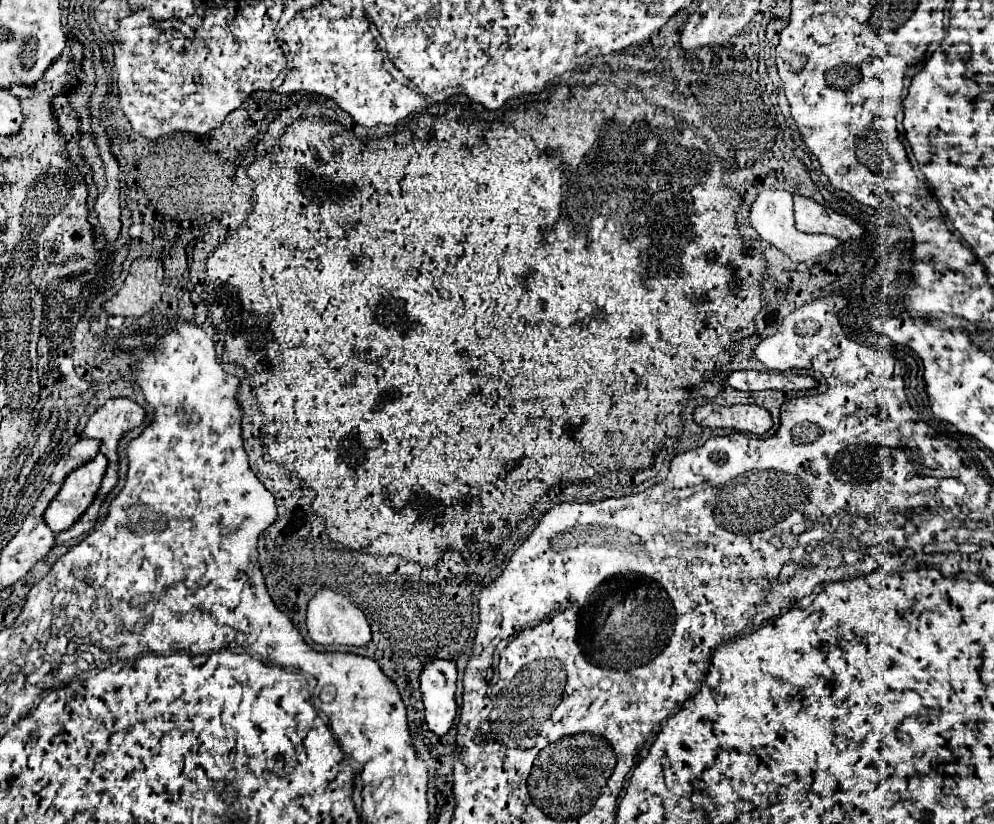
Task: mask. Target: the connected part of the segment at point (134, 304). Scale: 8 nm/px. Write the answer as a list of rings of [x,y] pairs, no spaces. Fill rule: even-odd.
[[[146,256],[136,258],[134,266],[132,266],[132,272],[128,274],[128,278],[126,278],[124,286],[120,288],[118,296],[108,300],[104,304],[104,310],[108,314],[114,314],[114,316],[142,316],[142,314],[150,312],[156,304],[154,298],[156,298],[156,292],[158,292],[162,280],[164,280],[164,264],[162,264],[160,258],[146,258]]]

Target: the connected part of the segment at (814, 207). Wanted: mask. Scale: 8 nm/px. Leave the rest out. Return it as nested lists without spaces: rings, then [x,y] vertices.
[[[794,196],[794,218],[800,232],[828,234],[840,240],[860,240],[866,234],[866,230],[852,218],[840,216],[804,196]]]

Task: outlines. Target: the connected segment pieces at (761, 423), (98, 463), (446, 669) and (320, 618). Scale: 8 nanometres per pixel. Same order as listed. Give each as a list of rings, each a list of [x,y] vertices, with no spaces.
[[[706,404],[694,410],[694,422],[706,428],[730,428],[738,432],[764,434],[772,428],[772,416],[766,408],[756,404],[716,406]]]
[[[98,454],[96,460],[80,466],[80,470],[74,470],[74,474],[64,480],[58,498],[54,498],[54,502],[48,506],[48,512],[44,512],[50,528],[56,534],[72,528],[88,510],[100,490],[106,468],[108,458],[104,454]]]
[[[432,662],[420,674],[426,724],[436,736],[444,736],[456,718],[456,666],[454,662]]]
[[[328,588],[320,590],[308,604],[308,634],[310,638],[320,644],[320,646],[332,646],[332,644],[342,644],[342,646],[366,646],[370,642],[370,624],[366,616],[362,614],[360,608],[352,606],[350,600],[342,594],[336,594]]]

